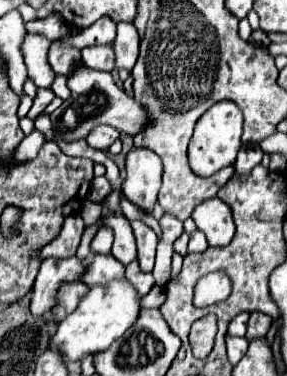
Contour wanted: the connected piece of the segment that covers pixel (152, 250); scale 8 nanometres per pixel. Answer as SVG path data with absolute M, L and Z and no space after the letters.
M132 221L132 229L134 229L134 237L136 237L136 245L138 245L138 261L142 271L152 271L154 267L154 255L156 255L156 233L142 221Z

